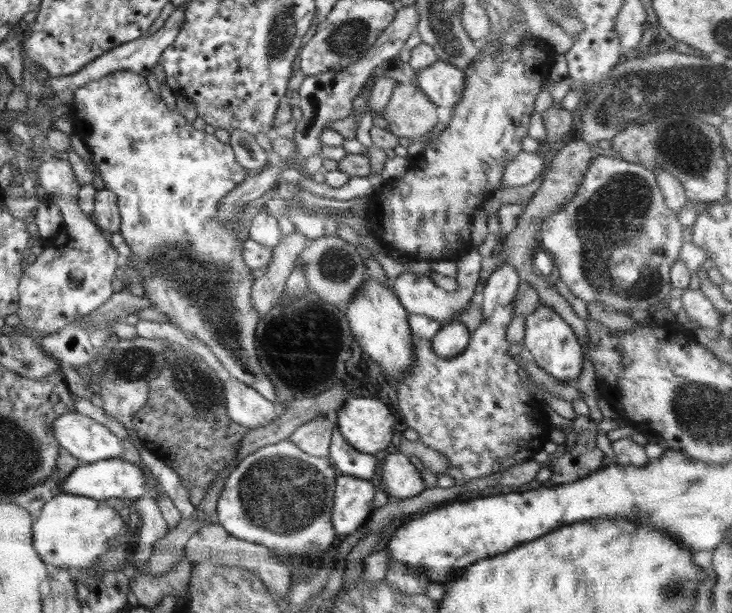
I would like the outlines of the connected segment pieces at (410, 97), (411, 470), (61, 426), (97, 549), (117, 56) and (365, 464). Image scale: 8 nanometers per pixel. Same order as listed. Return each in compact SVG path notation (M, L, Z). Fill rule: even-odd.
M397 84L383 114L388 131L400 139L420 139L438 123L437 106L415 85Z
M400 452L391 453L384 458L380 472L385 492L398 500L418 496L426 489L421 468Z
M77 412L61 414L52 426L58 444L80 463L122 458L122 439L88 416Z
M60 493L42 506L32 525L35 553L51 568L58 566L92 566L109 549L109 540L125 531L126 522L116 513L112 501L78 494Z
M191 1L181 3L180 6L176 7L175 10L170 13L166 21L164 21L163 27L158 29L154 34L144 34L140 38L135 38L130 42L116 45L112 50L97 56L92 62L82 68L82 70L79 70L74 74L69 74L69 76L59 76L58 78L52 78L50 76L47 79L48 83L46 83L46 86L51 88L52 91L54 91L54 95L56 95L58 92L63 92L68 88L73 92L76 92L80 86L86 84L86 81L105 77L106 74L116 72L120 69L128 69L137 72L138 74L142 74L142 76L148 76L148 73L151 72L154 66L159 62L159 58L164 52L164 49L168 48L178 36L178 33L182 28L182 23L185 21L185 12L189 4L191 4Z
M338 426L334 427L332 440L329 444L330 461L338 474L370 479L378 470L378 459L375 454L356 450L342 436Z

